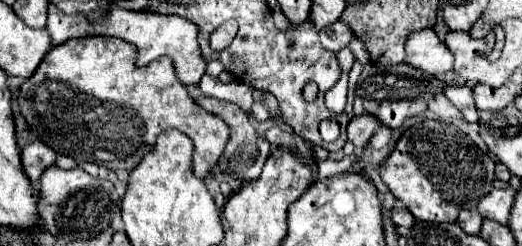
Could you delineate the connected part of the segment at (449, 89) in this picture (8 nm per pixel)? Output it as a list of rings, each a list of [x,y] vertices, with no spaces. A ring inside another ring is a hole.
[[[445,85],[443,93],[461,111],[461,115],[465,117],[467,123],[473,125],[473,123],[479,121],[479,113],[477,113],[475,101],[471,97],[471,87],[465,87],[465,85]]]

